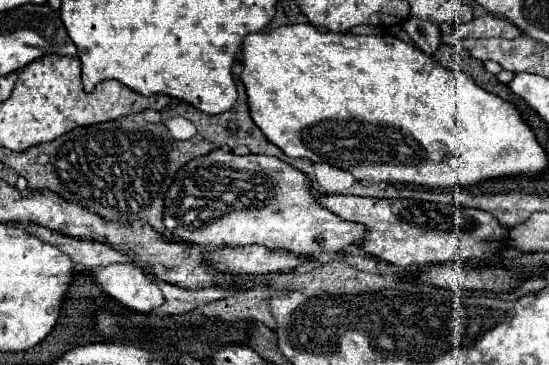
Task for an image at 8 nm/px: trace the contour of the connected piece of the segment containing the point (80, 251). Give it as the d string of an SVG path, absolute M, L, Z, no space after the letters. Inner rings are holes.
M28 223L26 231L32 233L34 237L38 237L40 241L58 247L62 253L70 255L74 263L80 263L80 265L96 267L96 265L110 265L110 263L128 261L126 253L120 253L120 249L114 249L108 243L98 243L94 239L78 239L78 237L54 233L52 229L46 229L46 227L34 225L34 223Z

